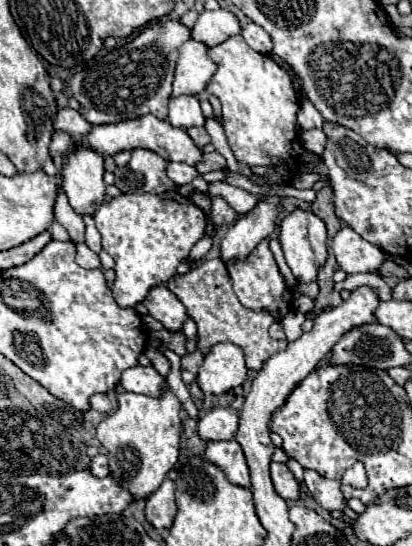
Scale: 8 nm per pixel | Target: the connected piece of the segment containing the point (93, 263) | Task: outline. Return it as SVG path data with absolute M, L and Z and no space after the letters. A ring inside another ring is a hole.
M76 243L76 263L86 269L100 269L100 259L84 243Z

